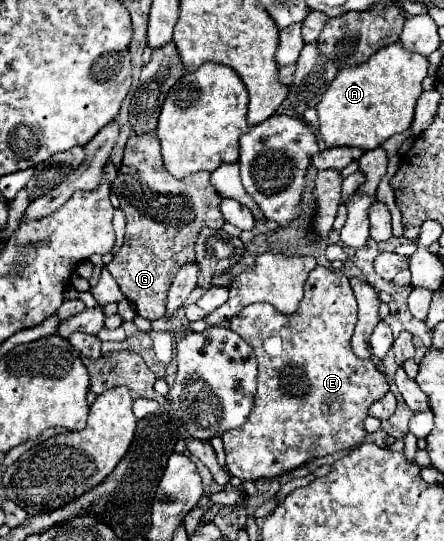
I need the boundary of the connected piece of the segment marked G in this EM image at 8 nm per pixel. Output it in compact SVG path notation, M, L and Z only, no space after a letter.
M154 132L150 134L132 134L124 148L122 166L118 170L118 178L112 184L112 192L120 200L120 208L126 214L126 238L120 252L112 258L112 262L106 266L112 278L118 282L122 294L128 302L134 304L136 312L142 318L158 320L164 316L164 300L168 294L168 288L176 276L176 272L190 262L196 262L194 244L202 228L214 228L222 230L224 216L220 212L222 196L216 192L216 188L210 184L210 172L196 172L190 178L178 180L168 174L168 170L162 164L160 154L160 142Z

